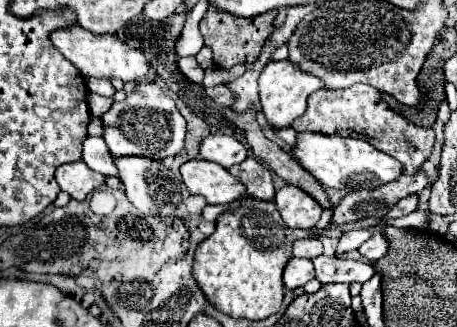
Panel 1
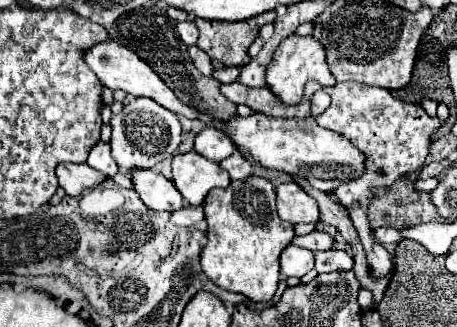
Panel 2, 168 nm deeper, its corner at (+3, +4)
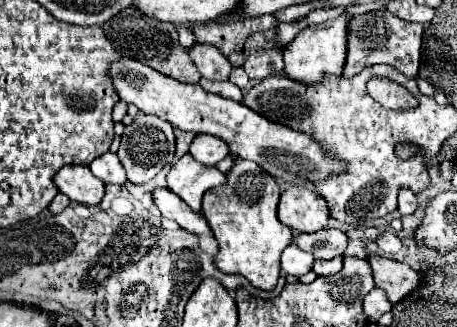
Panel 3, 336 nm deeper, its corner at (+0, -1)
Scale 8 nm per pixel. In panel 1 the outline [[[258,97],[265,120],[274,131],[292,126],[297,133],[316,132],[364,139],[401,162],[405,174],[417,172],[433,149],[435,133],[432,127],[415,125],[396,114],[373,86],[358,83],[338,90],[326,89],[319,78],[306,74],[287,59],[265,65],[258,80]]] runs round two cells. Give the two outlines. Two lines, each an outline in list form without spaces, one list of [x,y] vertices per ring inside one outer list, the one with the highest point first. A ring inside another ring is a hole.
[[[289,60],[268,62],[258,80],[258,97],[267,124],[274,131],[291,128],[293,121],[297,121],[306,111],[309,95],[321,89],[326,87],[319,78],[306,74],[299,66],[289,63]]]
[[[353,84],[338,90],[321,89],[309,95],[307,108],[292,127],[301,132],[338,134],[343,137],[352,136],[364,139],[378,150],[386,152],[401,162],[405,174],[414,174],[422,167],[433,149],[435,133],[432,127],[415,125],[405,117],[396,114],[382,99],[373,86]]]

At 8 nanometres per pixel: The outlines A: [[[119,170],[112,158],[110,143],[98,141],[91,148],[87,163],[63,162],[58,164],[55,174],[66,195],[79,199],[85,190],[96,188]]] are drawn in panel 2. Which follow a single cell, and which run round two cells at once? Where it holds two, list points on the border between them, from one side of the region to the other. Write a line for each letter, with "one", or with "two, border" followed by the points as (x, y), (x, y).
A: two, border (86, 163), (96, 169), (106, 177)

